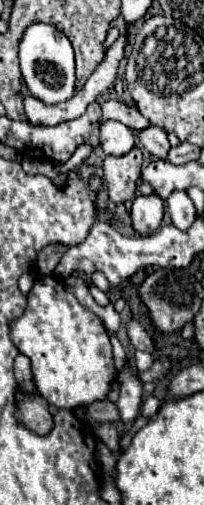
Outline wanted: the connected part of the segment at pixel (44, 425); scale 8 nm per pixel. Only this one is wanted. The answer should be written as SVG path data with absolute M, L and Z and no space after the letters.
M29 395L19 397L17 419L21 423L25 423L29 429L33 429L37 435L45 435L53 425L53 419L47 411L47 401L39 395L37 397L29 397Z

